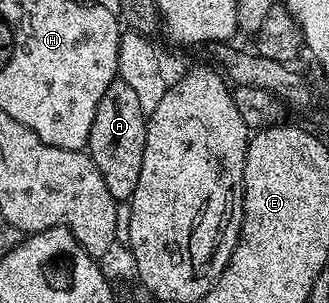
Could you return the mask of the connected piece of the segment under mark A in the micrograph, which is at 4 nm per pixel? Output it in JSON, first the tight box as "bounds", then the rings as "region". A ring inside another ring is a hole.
{"bounds":[86,80,148,204],"region":[[[117,80],[106,88],[106,96],[98,100],[98,112],[94,112],[94,124],[90,124],[90,136],[86,153],[94,160],[110,196],[124,204],[131,199],[134,188],[138,188],[138,175],[142,172],[142,152],[146,148],[148,119],[142,112],[137,93],[124,81]]]}

